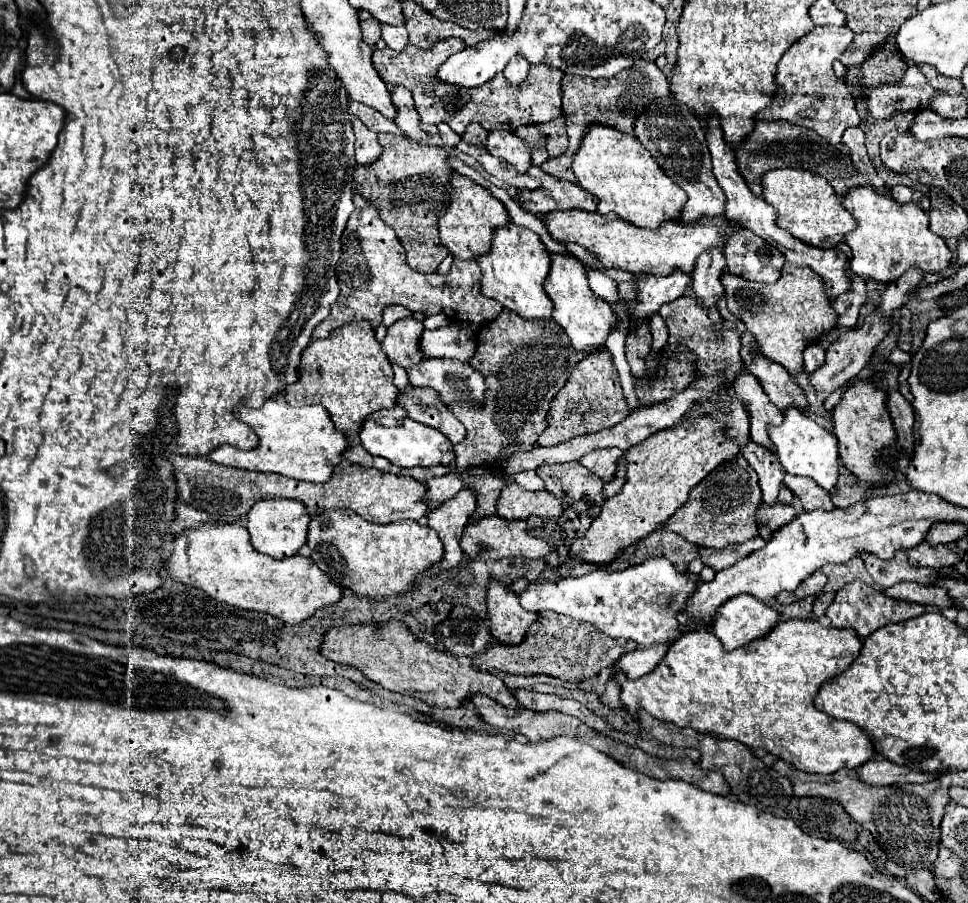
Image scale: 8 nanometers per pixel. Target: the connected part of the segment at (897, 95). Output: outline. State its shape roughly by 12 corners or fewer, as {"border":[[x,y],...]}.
{"border":[[917,66],[893,86],[861,92],[875,118],[923,110],[935,94]]}

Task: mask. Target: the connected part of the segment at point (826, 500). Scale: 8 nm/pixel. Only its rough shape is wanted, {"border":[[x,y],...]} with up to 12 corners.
{"border":[[785,474],[783,484],[793,490],[801,506],[833,510],[831,494],[811,478]]}

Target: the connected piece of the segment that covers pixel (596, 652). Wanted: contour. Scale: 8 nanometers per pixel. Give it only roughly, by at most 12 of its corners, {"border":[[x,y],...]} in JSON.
{"border":[[541,612],[519,646],[479,670],[577,682],[635,650],[587,622]]}

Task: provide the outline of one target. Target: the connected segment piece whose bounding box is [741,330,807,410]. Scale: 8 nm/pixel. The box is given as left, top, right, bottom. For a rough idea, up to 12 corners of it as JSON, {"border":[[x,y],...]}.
{"border":[[749,330],[741,360],[779,410],[807,406],[783,366],[767,358]]}

